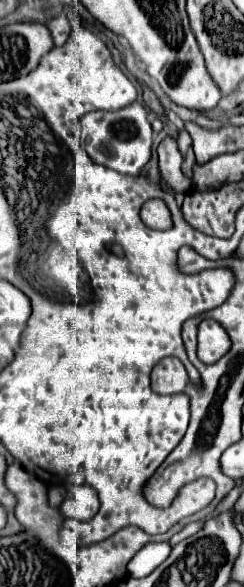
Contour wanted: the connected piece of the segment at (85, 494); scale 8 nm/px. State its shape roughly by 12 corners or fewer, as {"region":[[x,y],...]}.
{"region":[[66,486],[60,512],[88,520],[100,506],[90,486]]}

